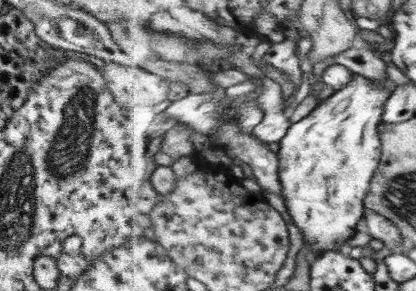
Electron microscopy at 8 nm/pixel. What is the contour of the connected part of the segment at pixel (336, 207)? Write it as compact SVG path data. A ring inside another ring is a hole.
M353 72L353 79L351 84L347 84L343 89L338 92L335 91L332 96L323 100L317 107L305 118L297 123L293 123L287 131L287 135L280 141L279 148L276 150L280 159L280 178L284 185L284 203L287 211L293 221L293 224L300 229L303 235L303 240L309 241L313 250L321 250L321 254L337 250L337 246L341 245L343 241L347 241L356 235L357 227L361 220L364 219L366 214L366 205L364 199L368 196L369 190L372 188L372 179L376 175L377 168L379 167L382 158L382 139L380 136L379 127L384 120L385 103L390 98L395 84L393 81L389 86L378 86L373 80L361 75L360 73Z

